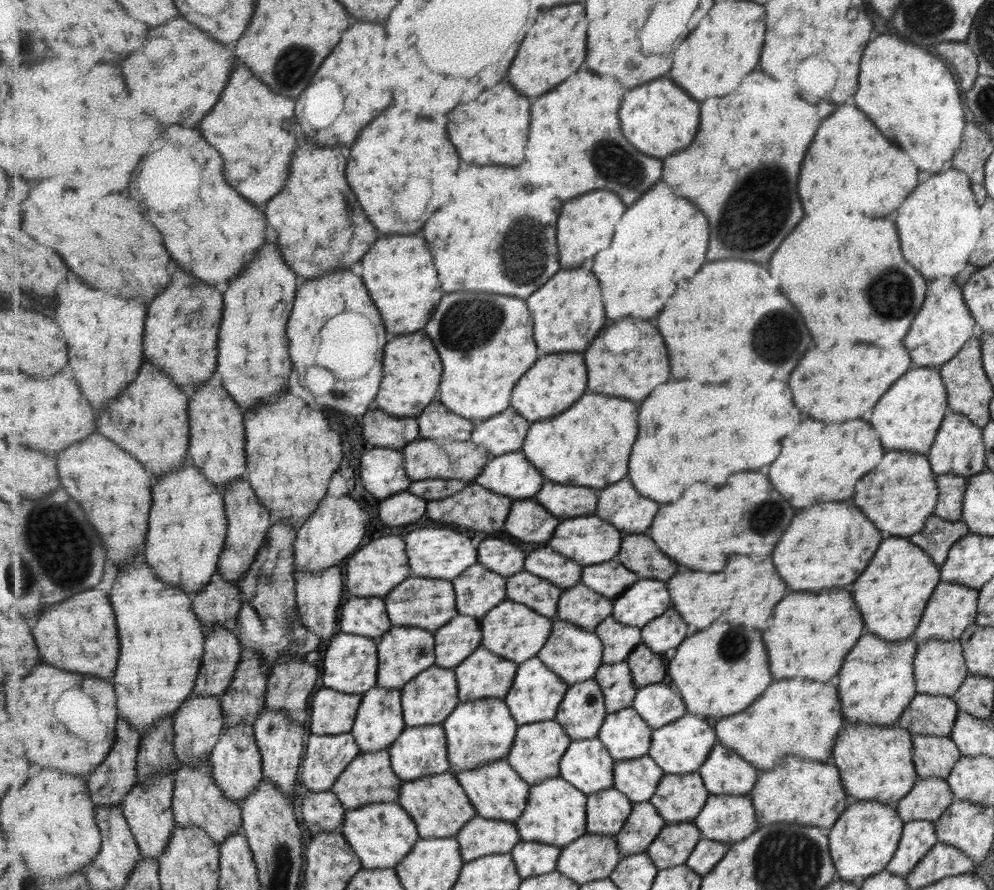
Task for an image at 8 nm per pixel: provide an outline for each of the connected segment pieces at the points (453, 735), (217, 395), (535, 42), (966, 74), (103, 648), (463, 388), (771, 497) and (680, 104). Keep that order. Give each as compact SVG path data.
M501 698L460 702L442 725L448 735L449 761L454 774L507 758L516 744L516 734L520 727L511 708Z
M211 381L191 393L189 400L191 426L189 461L212 481L221 491L230 483L242 478L248 471L246 455L246 426L244 411L225 388L211 388Z
M581 4L557 6L543 12L509 70L509 82L519 92L525 92L525 96L541 96L559 86L563 80L575 74L587 58L587 26L587 14Z
M943 41L935 46L935 52L953 68L958 88L969 90L978 75L978 61L974 53L967 48L965 41Z
M89 590L45 608L37 628L33 630L33 634L37 636L37 646L45 656L45 662L57 664L57 668L65 668L69 672L91 674L103 680L113 678L113 672L117 668L121 652L117 632L119 630L115 610L103 590Z
M457 292L445 296L441 300L433 320L425 326L425 332L433 336L433 344L441 352L445 364L445 376L441 384L441 402L449 404L453 412L474 421L491 419L507 411L511 406L511 398L515 384L519 378L537 362L545 352L537 346L533 338L533 316L527 308L527 300L521 297L499 296L499 294L483 294L483 292Z
M741 472L723 488L695 484L675 504L663 504L653 522L651 536L673 560L701 572L721 572L731 554L747 554L753 560L771 560L777 542L791 524L795 510L761 472Z
M667 78L629 90L625 94L621 108L621 124L625 136L629 136L629 142L637 144L641 152L655 158L667 158L687 148L693 142L695 134L699 132L701 124L699 118L701 118L699 102L693 100L683 88L679 88L673 80Z

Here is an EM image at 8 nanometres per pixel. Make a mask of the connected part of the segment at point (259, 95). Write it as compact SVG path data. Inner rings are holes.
M237 62L225 96L201 122L203 136L225 156L229 184L253 204L267 204L283 190L289 178L289 166L297 150L297 138L285 128L285 122L291 118L295 118L295 99L275 94L245 64Z

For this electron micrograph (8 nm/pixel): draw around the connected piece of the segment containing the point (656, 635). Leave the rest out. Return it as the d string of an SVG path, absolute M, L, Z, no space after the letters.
M668 608L669 612L659 616L642 630L643 643L653 652L662 654L677 648L689 634L689 628L681 614L675 608Z

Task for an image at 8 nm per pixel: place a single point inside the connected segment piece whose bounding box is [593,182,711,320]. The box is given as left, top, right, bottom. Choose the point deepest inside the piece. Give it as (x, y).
(661, 231)

